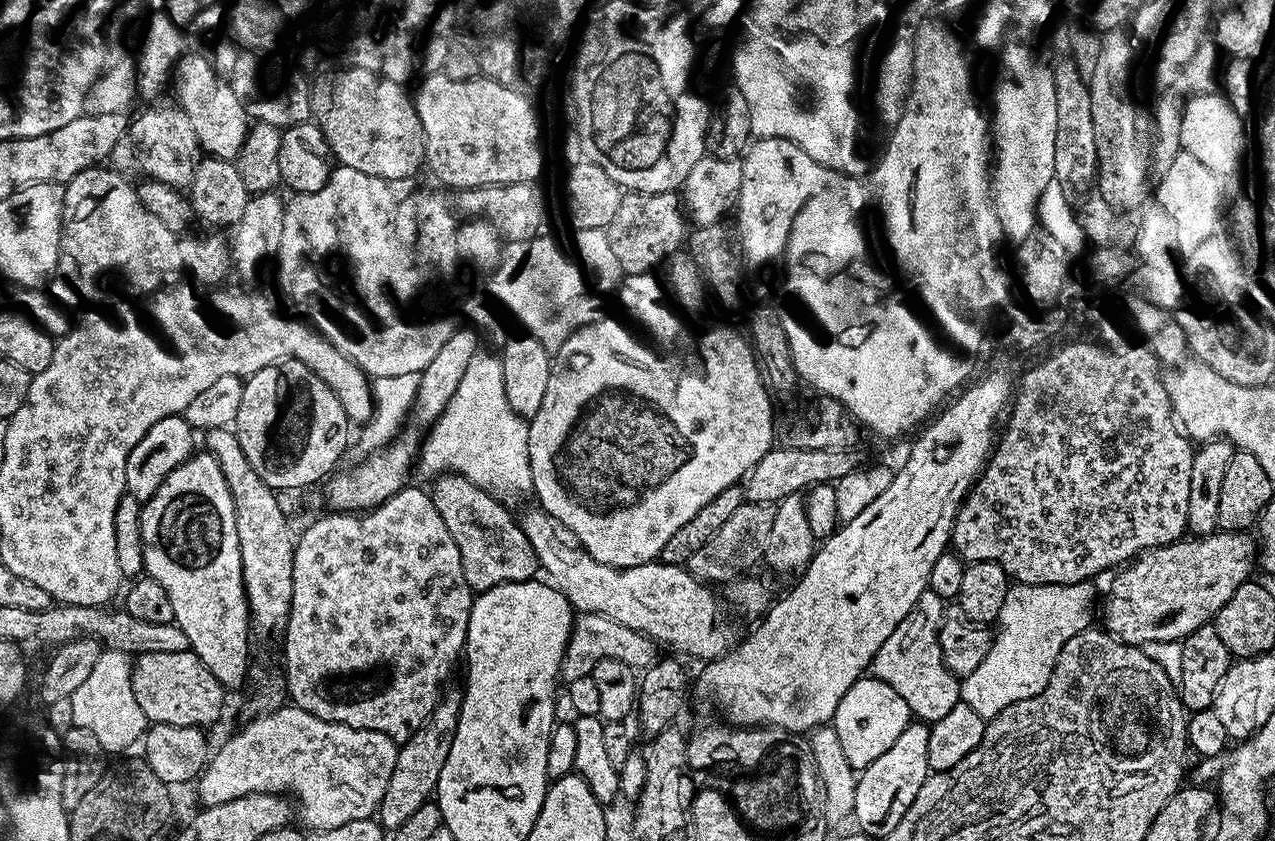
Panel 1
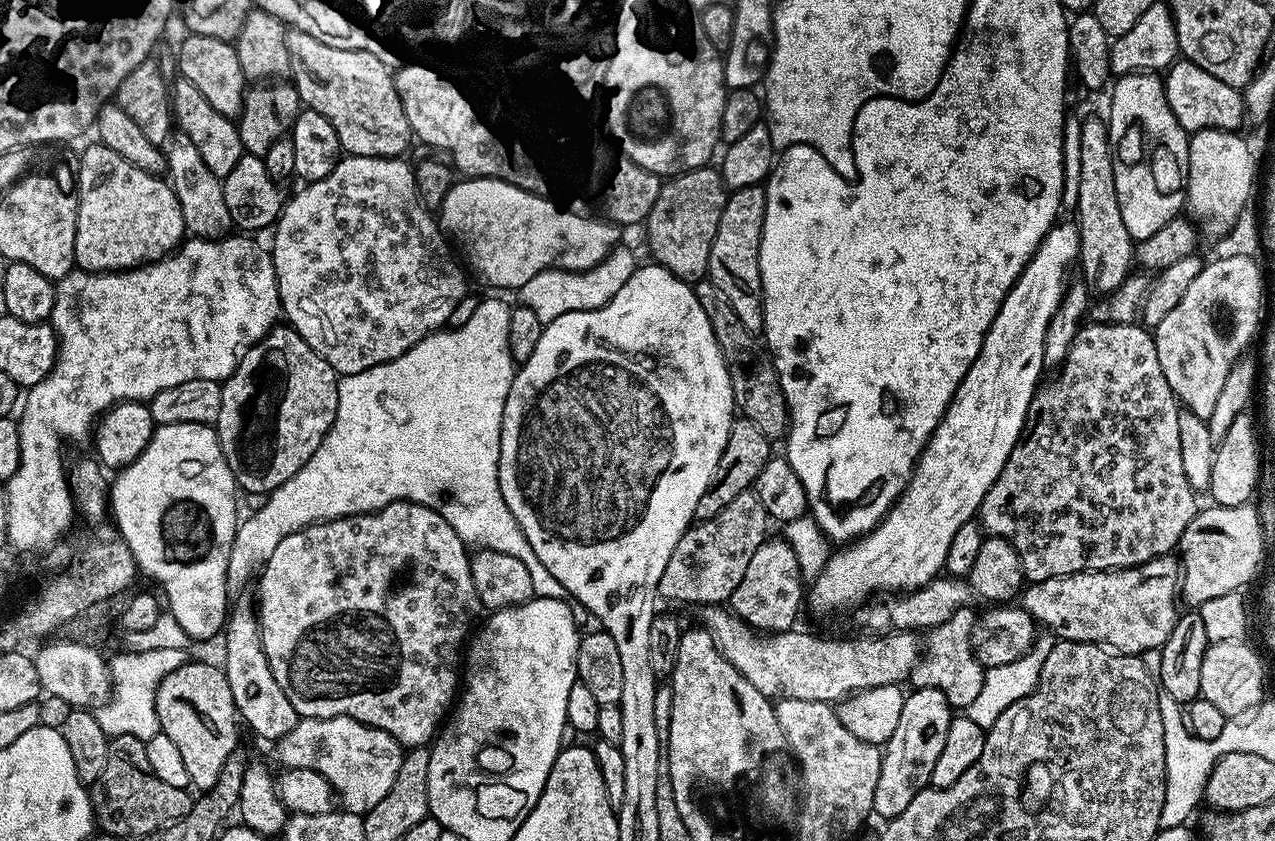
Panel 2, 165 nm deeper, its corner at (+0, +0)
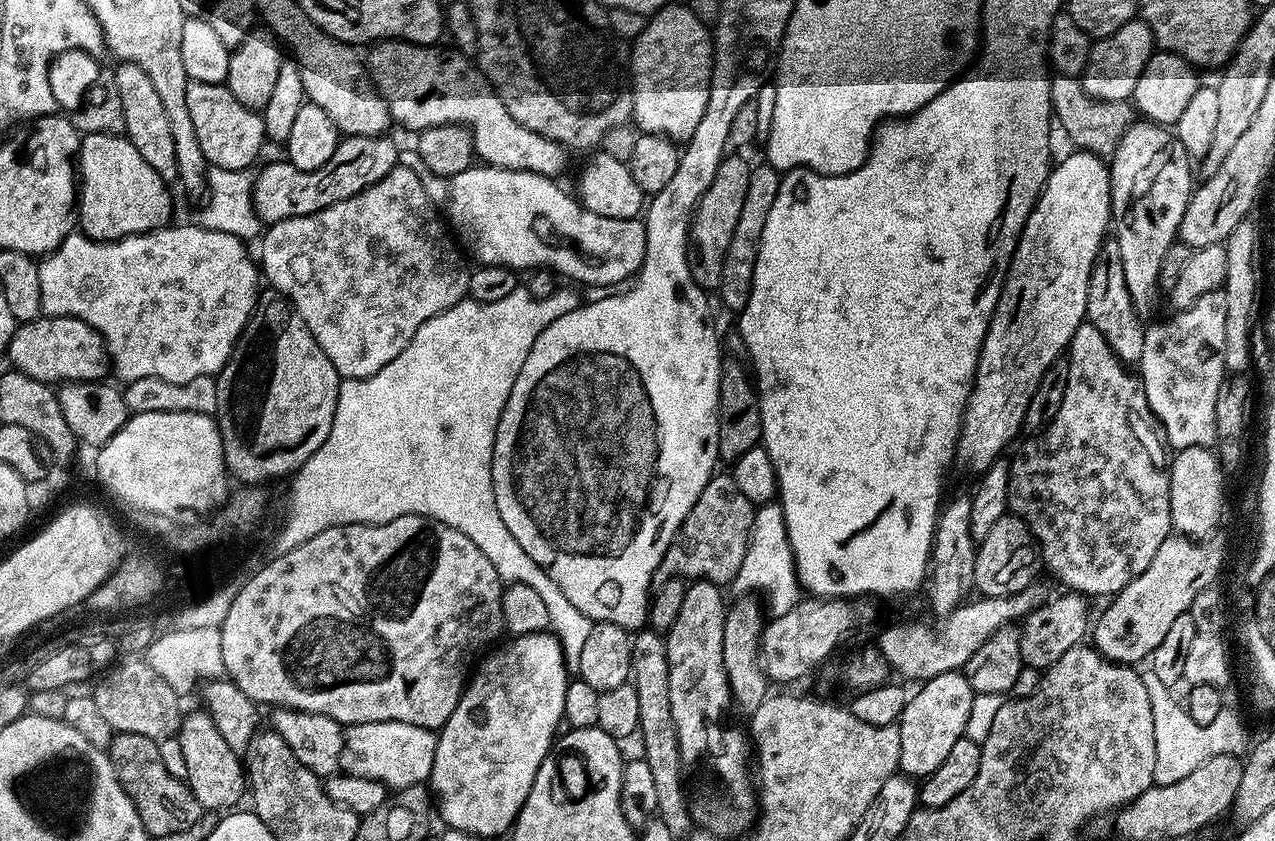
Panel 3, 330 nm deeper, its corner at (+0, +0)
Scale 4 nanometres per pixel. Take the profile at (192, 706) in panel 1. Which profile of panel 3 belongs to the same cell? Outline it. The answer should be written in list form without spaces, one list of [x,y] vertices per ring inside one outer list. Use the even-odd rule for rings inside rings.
[[[199,710],[193,716],[185,715],[183,717],[178,739],[182,746],[182,754],[186,754],[186,781],[188,788],[193,792],[194,798],[198,798],[200,805],[206,810],[216,810],[212,808],[224,808],[220,810],[232,810],[237,807],[236,804],[240,799],[246,796],[246,772],[242,767],[241,757],[236,756],[233,745],[226,738],[222,738],[222,734],[218,730],[218,726],[214,726],[211,716],[207,711]]]

